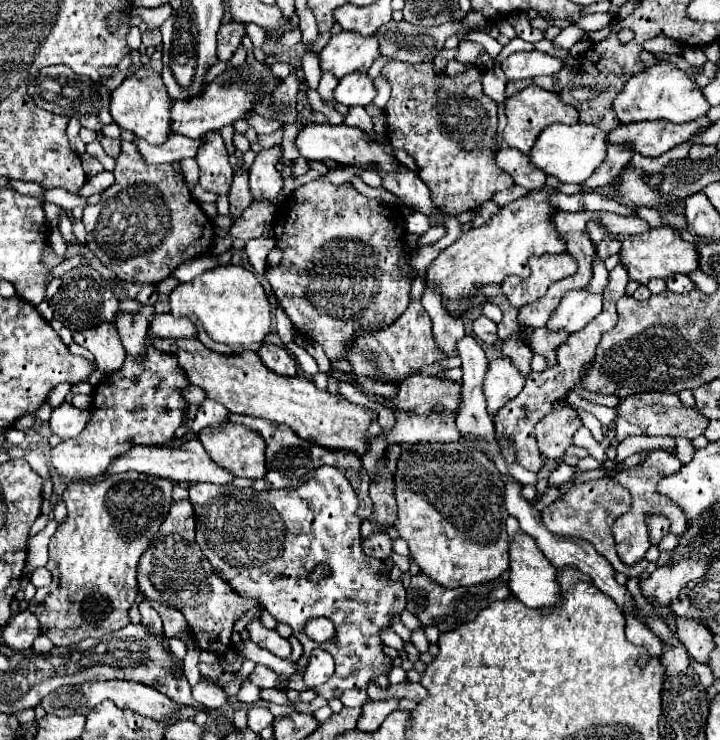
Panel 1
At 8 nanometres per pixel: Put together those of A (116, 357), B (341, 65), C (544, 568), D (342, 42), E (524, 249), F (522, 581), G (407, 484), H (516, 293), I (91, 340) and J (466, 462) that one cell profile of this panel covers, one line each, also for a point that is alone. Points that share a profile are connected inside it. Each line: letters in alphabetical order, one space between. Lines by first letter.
A I
B D
C F
E
G J
H

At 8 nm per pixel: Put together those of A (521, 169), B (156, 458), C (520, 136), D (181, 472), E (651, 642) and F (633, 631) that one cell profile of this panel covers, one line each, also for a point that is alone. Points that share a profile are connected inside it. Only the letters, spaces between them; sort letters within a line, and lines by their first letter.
A
B D
C
E F

